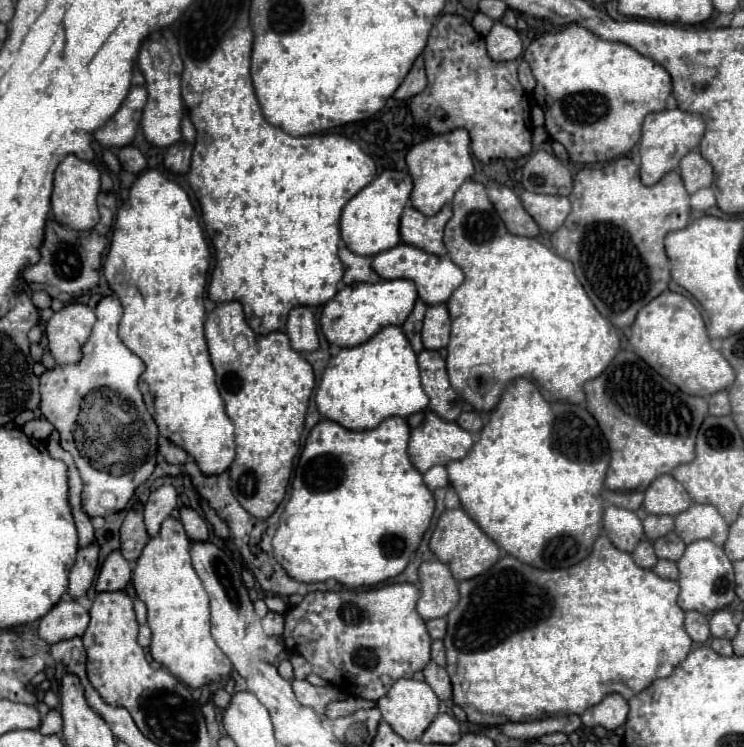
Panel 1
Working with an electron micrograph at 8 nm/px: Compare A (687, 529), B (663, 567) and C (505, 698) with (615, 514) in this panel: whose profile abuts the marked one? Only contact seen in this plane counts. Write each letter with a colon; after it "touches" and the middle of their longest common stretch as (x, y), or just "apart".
A: apart
B: apart
C: touches (615, 544)

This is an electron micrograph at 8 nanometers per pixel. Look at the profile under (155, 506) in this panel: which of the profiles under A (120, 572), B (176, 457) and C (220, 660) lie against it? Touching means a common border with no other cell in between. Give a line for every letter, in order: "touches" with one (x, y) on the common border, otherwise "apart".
A: apart
B: apart
C: touches (160, 527)

